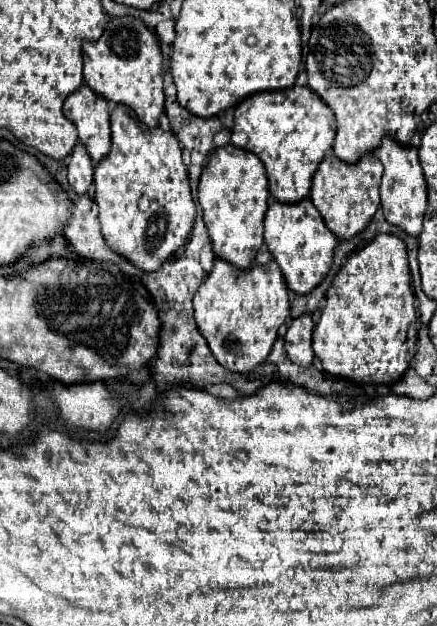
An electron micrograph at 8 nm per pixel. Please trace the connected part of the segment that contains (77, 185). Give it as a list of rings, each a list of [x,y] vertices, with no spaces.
[[[81,142],[73,148],[67,160],[67,172],[69,172],[67,178],[71,188],[77,194],[85,194],[93,182],[93,160]]]

